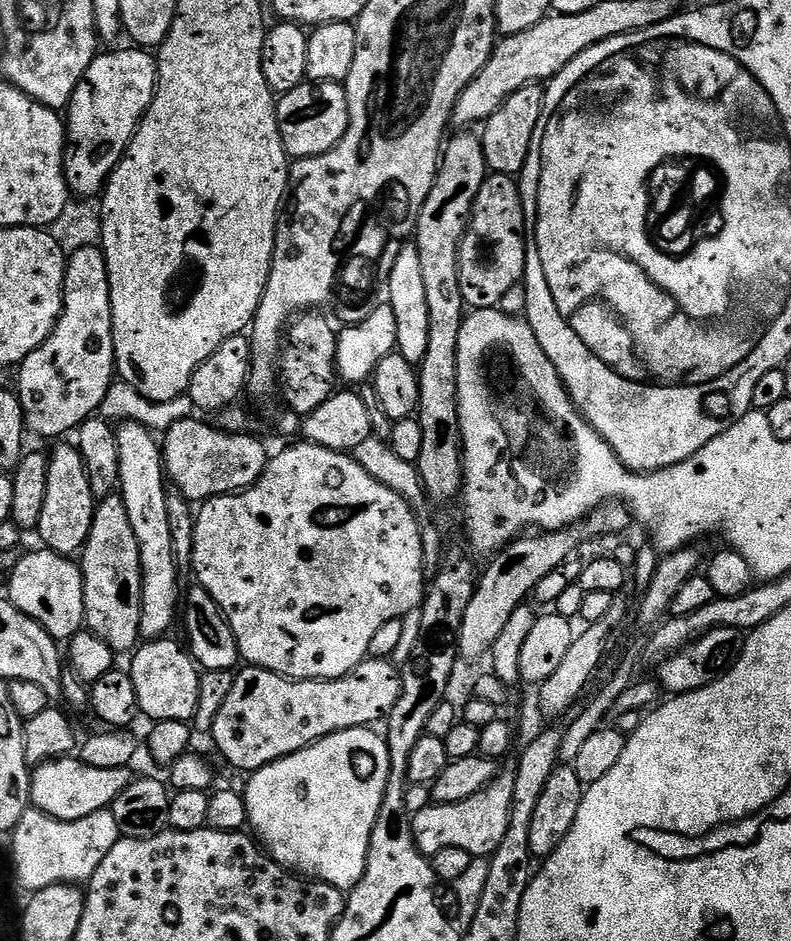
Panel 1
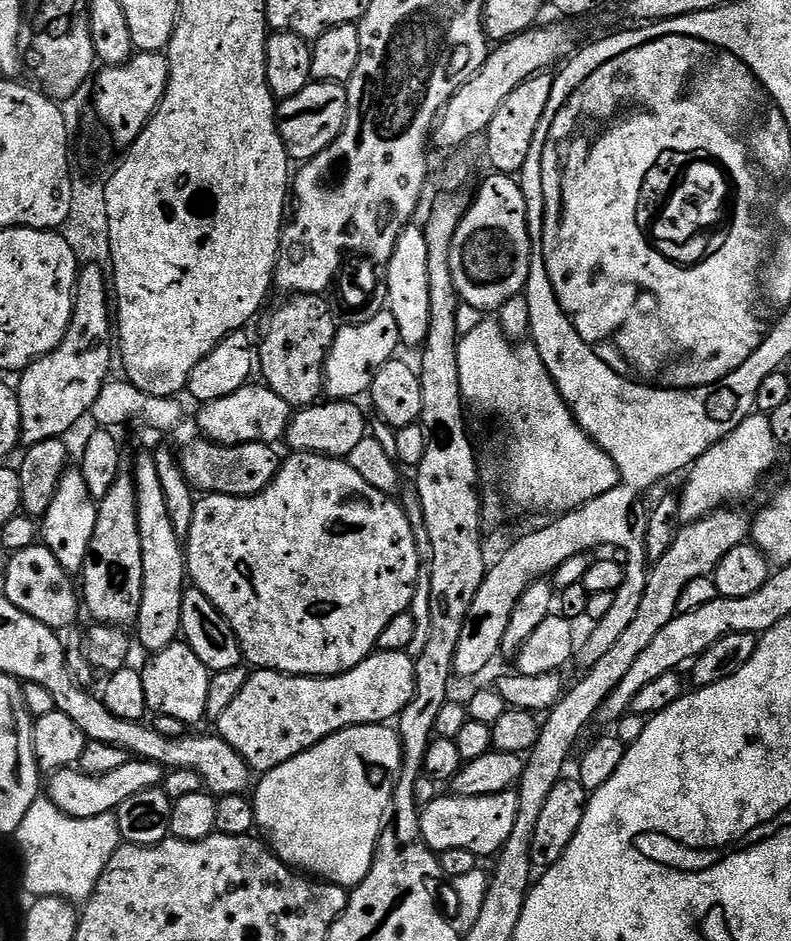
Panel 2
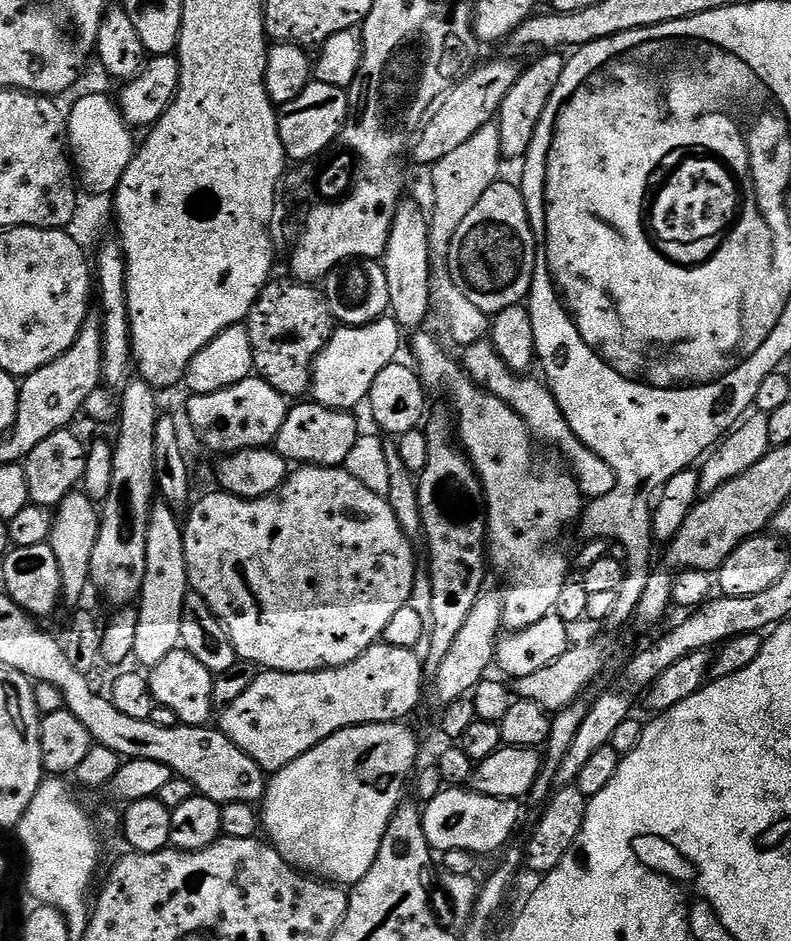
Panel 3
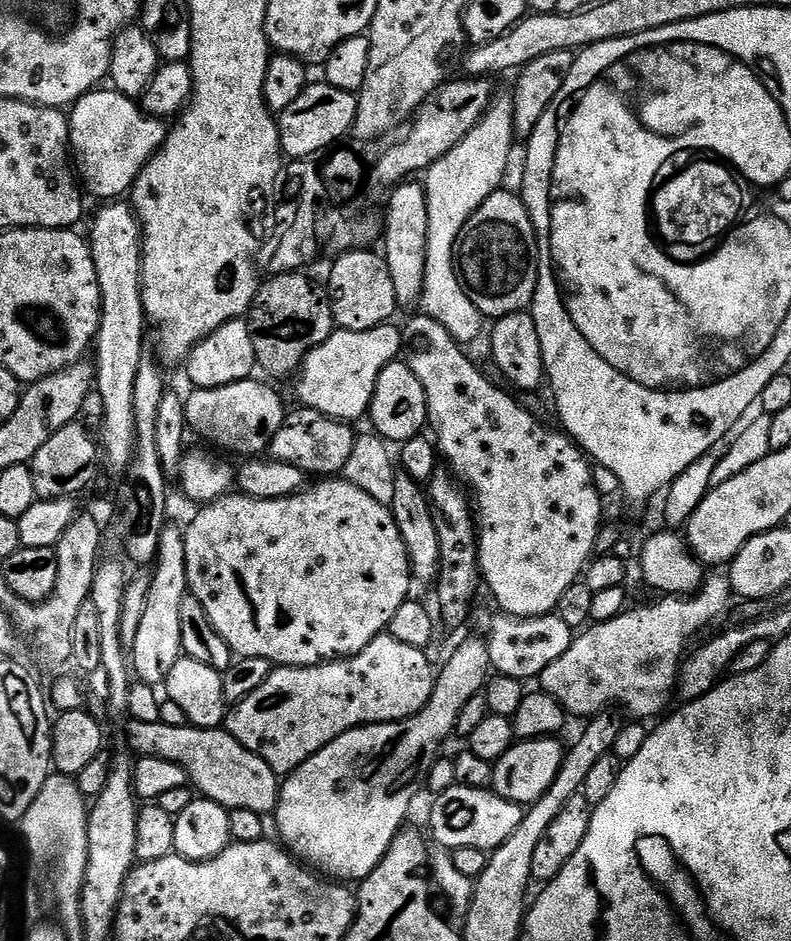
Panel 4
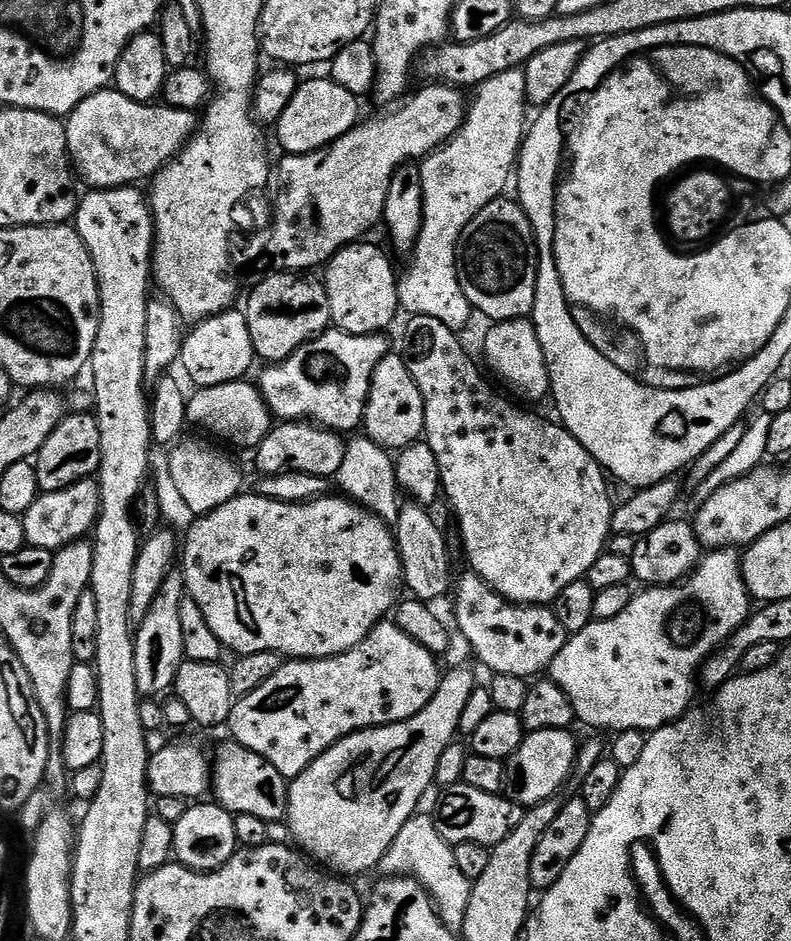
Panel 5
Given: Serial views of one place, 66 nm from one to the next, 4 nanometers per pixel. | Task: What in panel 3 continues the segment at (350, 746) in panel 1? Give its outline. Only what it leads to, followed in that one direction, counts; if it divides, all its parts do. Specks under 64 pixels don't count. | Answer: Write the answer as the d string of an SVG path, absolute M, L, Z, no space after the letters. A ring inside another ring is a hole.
M397 722L394 724L363 724L357 728L347 728L330 738L326 738L318 746L314 746L306 754L299 756L294 762L287 764L281 772L275 773L267 781L262 801L262 828L265 833L268 831L269 837L267 836L267 839L276 849L276 853L283 860L286 860L291 868L305 874L311 874L321 881L331 882L337 886L355 886L362 878L366 878L370 866L374 866L374 858L378 854L378 846L386 834L386 826L396 812L397 806L405 799L404 783L407 780L409 783L410 777L417 767L416 755L419 754L420 748L416 745L415 734L407 728L408 726L407 723Z

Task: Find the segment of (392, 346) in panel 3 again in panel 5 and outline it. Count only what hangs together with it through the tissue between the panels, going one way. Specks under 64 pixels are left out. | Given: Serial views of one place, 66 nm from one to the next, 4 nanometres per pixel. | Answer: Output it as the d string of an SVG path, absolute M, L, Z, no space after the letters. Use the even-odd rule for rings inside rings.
M329 330L309 344L303 344L289 360L265 367L258 387L272 416L280 422L315 422L340 434L345 434L351 428L359 429L364 419L364 408L368 404L374 370L390 352L386 337L384 334L355 336L349 332Z

